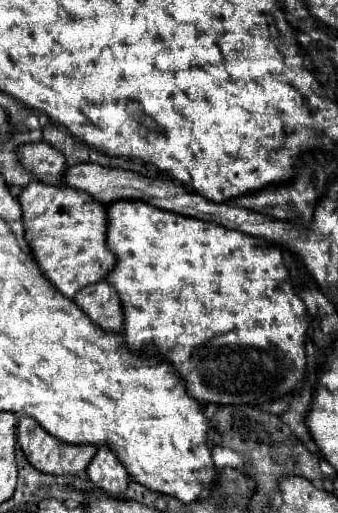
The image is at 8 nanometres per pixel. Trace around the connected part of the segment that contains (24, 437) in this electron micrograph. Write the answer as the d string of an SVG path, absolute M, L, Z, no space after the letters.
M23 416L17 424L17 438L25 458L47 474L81 474L87 470L97 448L91 444L63 444L47 434L33 418Z

